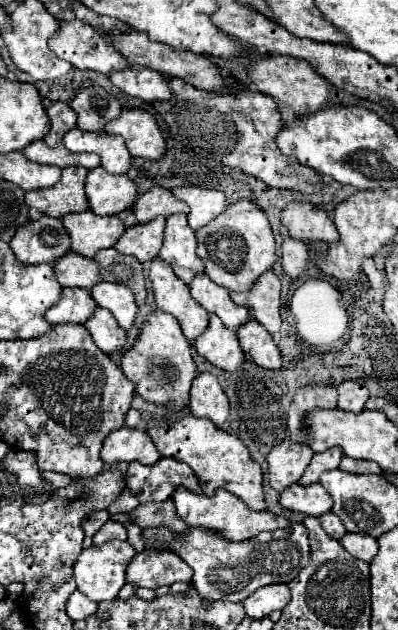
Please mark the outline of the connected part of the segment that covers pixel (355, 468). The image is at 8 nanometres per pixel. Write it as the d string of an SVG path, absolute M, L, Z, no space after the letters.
M348 456L342 458L340 468L344 472L350 472L350 474L382 474L380 466L376 466L374 462L370 462L370 460L356 460L356 458L348 458Z

